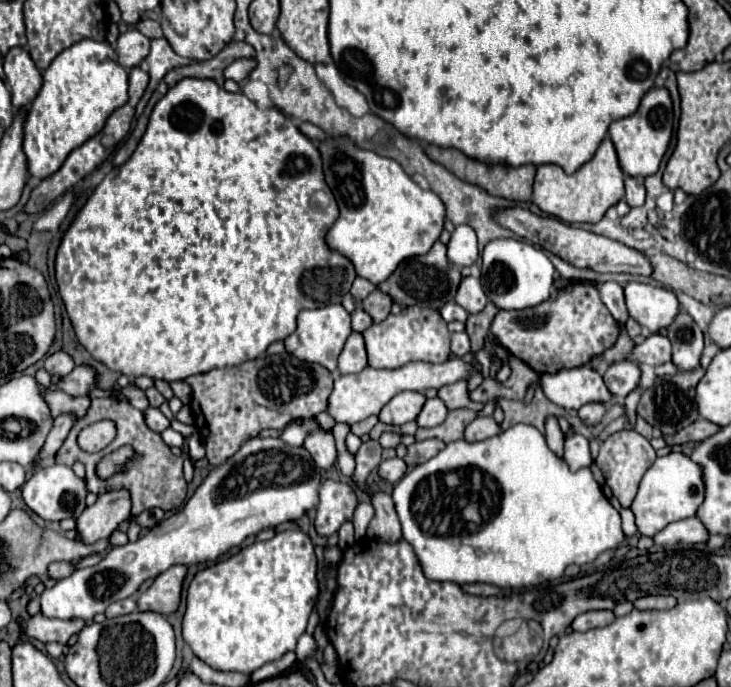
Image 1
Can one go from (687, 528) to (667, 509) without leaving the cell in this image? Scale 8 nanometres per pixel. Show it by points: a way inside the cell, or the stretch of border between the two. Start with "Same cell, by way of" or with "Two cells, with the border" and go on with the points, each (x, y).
Two cells, with the border (653, 538), (666, 525), (695, 516)

